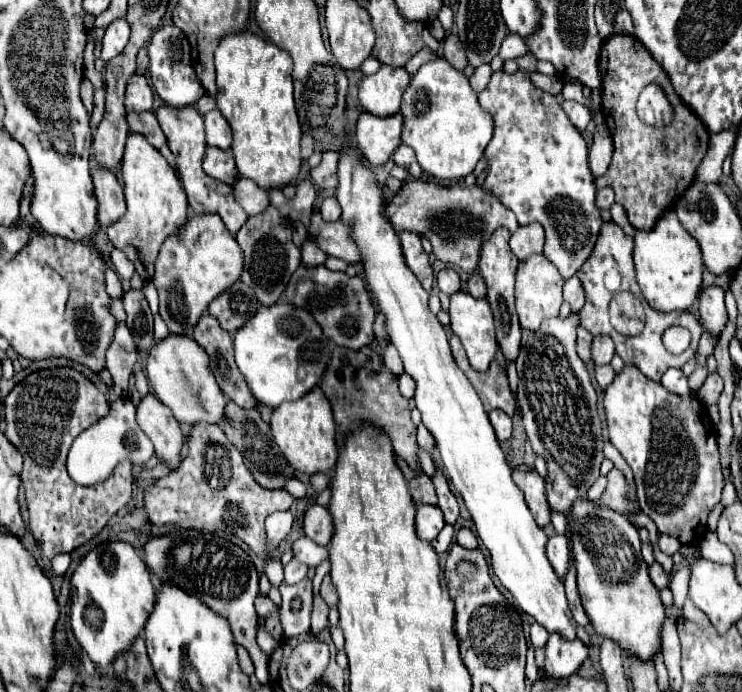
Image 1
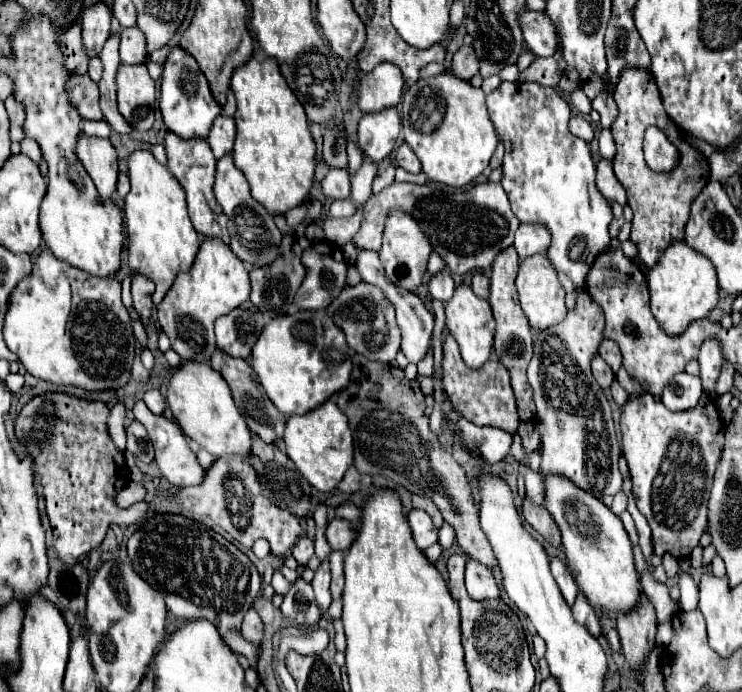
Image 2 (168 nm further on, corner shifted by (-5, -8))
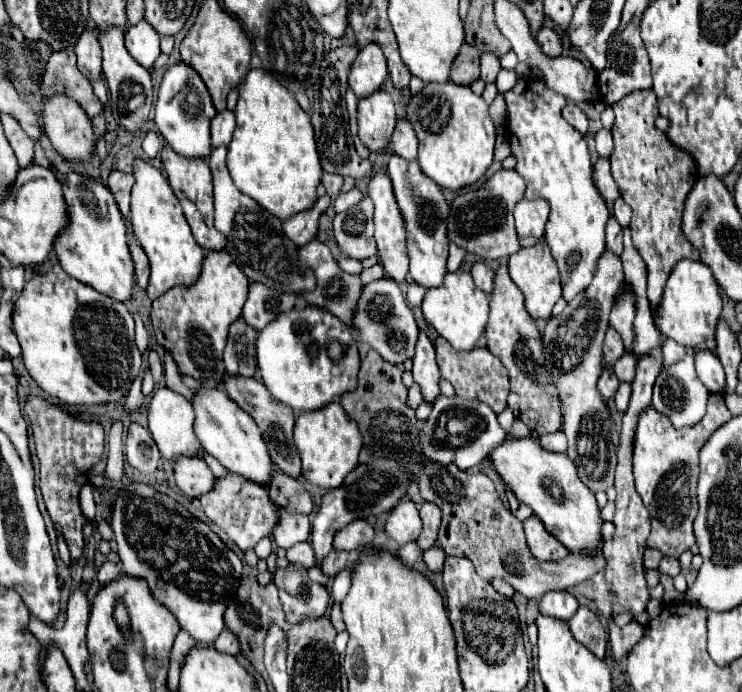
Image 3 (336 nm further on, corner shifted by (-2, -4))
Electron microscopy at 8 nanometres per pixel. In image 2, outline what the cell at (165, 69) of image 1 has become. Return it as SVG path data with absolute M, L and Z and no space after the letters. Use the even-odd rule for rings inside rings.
M174 47L168 55L162 73L162 95L160 95L160 113L170 133L180 139L206 139L214 119L220 115L220 105L214 101L206 77L200 73L200 67L190 53L180 47Z

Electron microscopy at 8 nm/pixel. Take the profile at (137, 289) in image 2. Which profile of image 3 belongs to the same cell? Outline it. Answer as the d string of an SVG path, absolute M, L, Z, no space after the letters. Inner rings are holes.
M131 239L131 243L129 243L129 251L131 251L133 263L135 263L135 281L137 281L137 287L145 289L147 283L149 283L149 259L147 259L147 255L143 253L141 245L135 239Z

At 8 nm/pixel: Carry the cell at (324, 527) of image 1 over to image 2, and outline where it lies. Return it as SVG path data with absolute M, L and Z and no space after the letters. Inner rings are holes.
M336 517L330 521L326 529L326 539L332 551L348 551L350 545L354 543L354 537L358 535L358 525L350 523L348 519Z

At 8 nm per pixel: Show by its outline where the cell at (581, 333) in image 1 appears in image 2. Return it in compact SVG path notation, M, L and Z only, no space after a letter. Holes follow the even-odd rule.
M596 355L594 361L592 361L592 375L594 375L596 383L598 383L602 389L608 389L608 387L612 385L612 381L614 381L612 369L608 367L608 363L606 363L600 355Z

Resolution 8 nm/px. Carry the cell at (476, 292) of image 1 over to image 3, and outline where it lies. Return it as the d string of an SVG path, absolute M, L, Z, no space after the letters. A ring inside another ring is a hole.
M475 263L471 267L471 275L473 275L473 281L475 285L485 291L485 293L491 293L493 291L493 277L495 277L495 271L491 265L487 263Z

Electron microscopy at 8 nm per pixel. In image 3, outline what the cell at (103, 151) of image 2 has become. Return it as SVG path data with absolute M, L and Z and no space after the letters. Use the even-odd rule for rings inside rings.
M49 97L43 105L45 131L51 145L69 161L87 163L95 153L91 119L69 97Z

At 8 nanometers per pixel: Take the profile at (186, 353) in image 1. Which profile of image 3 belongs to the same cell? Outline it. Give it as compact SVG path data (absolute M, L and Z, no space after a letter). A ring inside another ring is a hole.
M199 387L193 397L191 405L195 409L195 423L193 431L201 443L201 447L213 455L227 471L239 473L249 481L255 481L259 485L265 485L271 479L273 473L273 461L269 457L269 451L263 443L261 431L255 425L255 421L231 401L223 391L219 389L203 389Z

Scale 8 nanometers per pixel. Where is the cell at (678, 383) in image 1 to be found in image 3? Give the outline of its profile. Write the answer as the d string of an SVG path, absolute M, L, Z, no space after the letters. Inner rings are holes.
M687 353L687 357L675 365L671 365L669 369L661 371L655 387L653 387L653 401L651 405L659 411L665 413L667 417L671 417L675 427L683 427L683 425L695 425L703 415L705 415L705 403L707 403L709 391L705 389L705 385L699 381L695 367L693 367L693 355Z

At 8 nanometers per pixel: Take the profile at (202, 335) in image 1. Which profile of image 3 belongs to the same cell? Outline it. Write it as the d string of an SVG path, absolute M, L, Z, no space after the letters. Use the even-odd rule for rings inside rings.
M225 373L223 377L223 385L219 385L245 413L249 413L257 427L261 429L263 441L271 453L273 463L283 469L285 473L289 473L291 477L299 477L301 475L301 461L299 461L299 453L295 449L293 443L293 425L295 425L295 415L287 405L281 405L279 401L275 401L269 393L269 389L259 381L259 379L245 379L245 377L231 377L229 373Z

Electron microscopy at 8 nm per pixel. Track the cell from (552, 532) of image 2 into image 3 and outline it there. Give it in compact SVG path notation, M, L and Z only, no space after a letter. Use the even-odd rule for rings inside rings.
M535 515L525 519L523 527L525 527L527 543L529 543L529 547L531 547L531 551L535 553L537 559L541 559L541 561L551 561L551 559L559 561L559 559L569 555L567 547L563 547L551 533L547 533L545 525L539 523Z

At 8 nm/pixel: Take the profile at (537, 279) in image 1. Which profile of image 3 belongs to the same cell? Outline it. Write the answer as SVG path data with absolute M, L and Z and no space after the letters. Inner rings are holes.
M541 241L539 245L533 245L533 247L527 247L527 249L519 249L519 253L515 253L515 255L509 257L507 267L509 267L509 275L511 275L513 283L525 295L527 313L535 321L547 321L547 319L551 319L553 305L561 299L563 287L561 287L561 281L559 281L559 269L555 265L555 259L551 257L551 251L549 251L547 243Z

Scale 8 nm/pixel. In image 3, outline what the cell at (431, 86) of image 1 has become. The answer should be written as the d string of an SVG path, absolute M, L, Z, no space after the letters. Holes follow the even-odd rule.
M453 81L427 83L421 93L409 99L405 117L419 139L421 171L439 187L457 191L477 183L485 175L493 161L495 127L489 119L487 103L469 85L455 85Z

